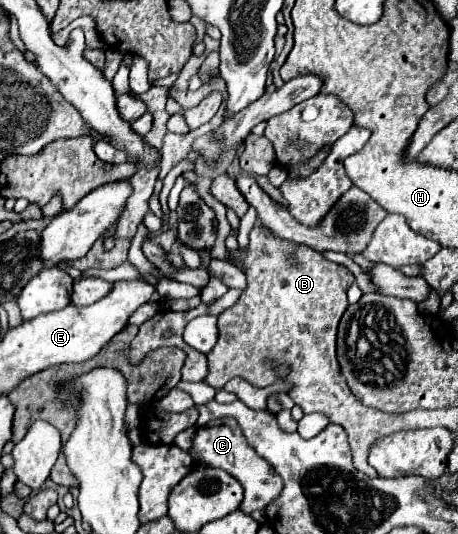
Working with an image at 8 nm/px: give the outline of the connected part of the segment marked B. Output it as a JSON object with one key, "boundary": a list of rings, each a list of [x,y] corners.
{"boundary":[[[255,224],[249,232],[247,252],[233,252],[233,258],[243,262],[249,286],[241,292],[235,306],[219,314],[219,340],[207,354],[205,384],[221,390],[231,378],[243,378],[259,388],[269,386],[277,382],[279,376],[275,376],[267,360],[275,364],[287,362],[291,372],[283,380],[293,384],[291,398],[295,404],[301,406],[305,414],[323,412],[331,422],[343,426],[353,450],[353,464],[367,476],[377,476],[377,472],[367,466],[369,448],[377,438],[403,428],[441,426],[437,410],[415,410],[399,416],[385,414],[363,406],[347,388],[335,356],[337,324],[347,306],[347,288],[355,282],[345,266],[329,262],[309,246],[269,234],[261,224]]]}

